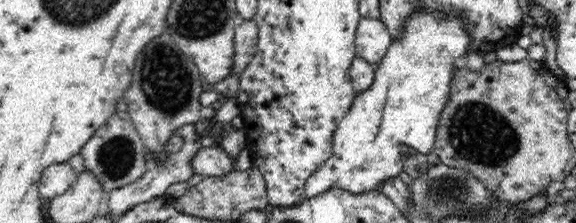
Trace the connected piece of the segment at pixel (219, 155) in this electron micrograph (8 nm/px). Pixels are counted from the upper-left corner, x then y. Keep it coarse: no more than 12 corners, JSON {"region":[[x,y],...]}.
{"region":[[222,146],[200,148],[189,162],[204,178],[229,174],[233,159]]}

